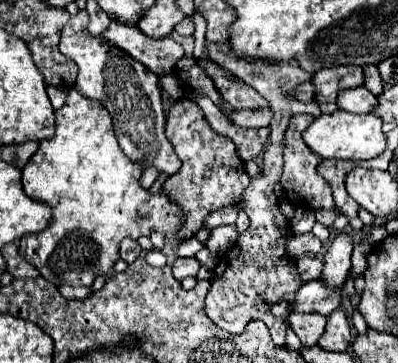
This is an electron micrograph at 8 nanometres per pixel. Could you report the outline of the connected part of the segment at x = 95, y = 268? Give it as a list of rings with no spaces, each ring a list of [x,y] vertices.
[[[70,90],[66,104],[64,104],[60,110],[56,110],[56,134],[54,134],[50,140],[40,140],[38,152],[30,158],[30,164],[26,164],[26,168],[22,170],[22,186],[24,186],[26,196],[30,196],[30,198],[36,200],[36,202],[44,202],[44,204],[48,204],[48,206],[52,208],[52,220],[50,220],[50,224],[48,224],[42,232],[36,234],[36,238],[40,240],[40,250],[38,250],[40,276],[44,276],[46,280],[54,282],[56,286],[60,286],[60,284],[68,284],[68,286],[92,286],[92,282],[94,282],[94,278],[96,278],[98,274],[110,274],[110,272],[112,272],[112,266],[114,266],[116,260],[120,258],[118,248],[120,248],[120,240],[122,240],[122,238],[126,238],[126,236],[130,236],[130,238],[150,236],[152,230],[162,232],[166,238],[174,238],[176,232],[178,232],[178,228],[180,228],[180,224],[182,224],[180,208],[176,208],[176,206],[174,206],[170,200],[166,200],[166,196],[162,196],[162,194],[154,194],[154,196],[152,196],[146,188],[140,186],[140,176],[142,176],[142,166],[140,166],[140,164],[132,164],[132,162],[124,156],[124,152],[120,150],[118,140],[116,140],[114,130],[112,130],[112,120],[110,120],[110,116],[108,116],[108,112],[102,108],[102,104],[98,104],[96,100],[84,98],[84,96],[82,96],[80,92],[76,92],[76,90]]]

